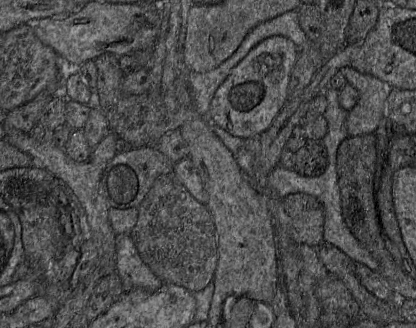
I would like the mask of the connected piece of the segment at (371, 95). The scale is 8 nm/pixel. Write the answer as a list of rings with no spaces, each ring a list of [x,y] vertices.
[[[343,67],[339,71],[359,93],[358,102],[348,111],[346,118],[349,136],[375,133],[381,122],[387,120],[386,102],[391,85],[352,67]]]

